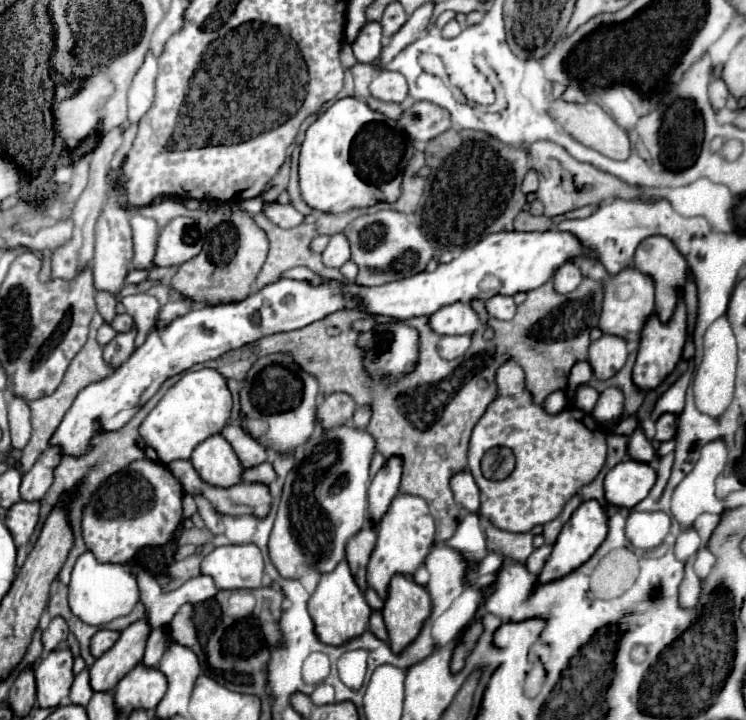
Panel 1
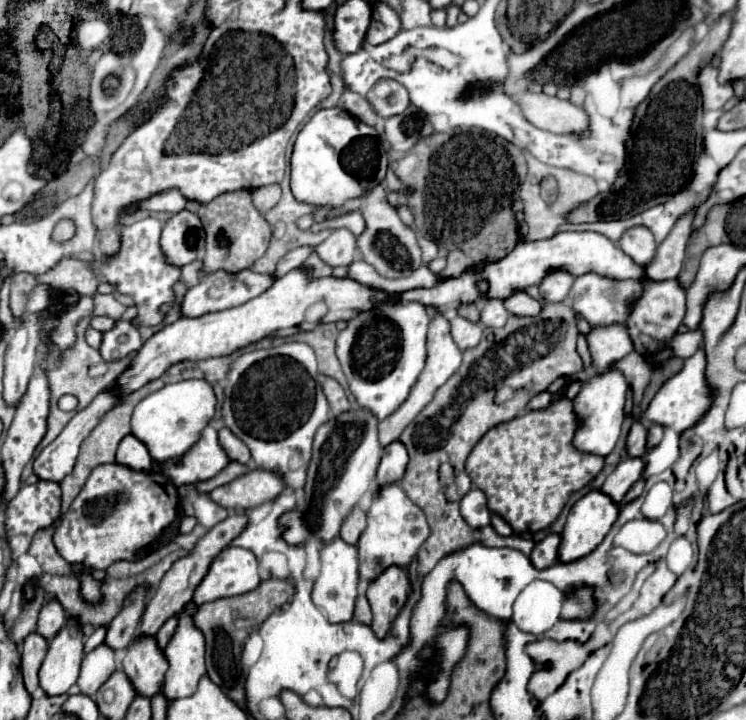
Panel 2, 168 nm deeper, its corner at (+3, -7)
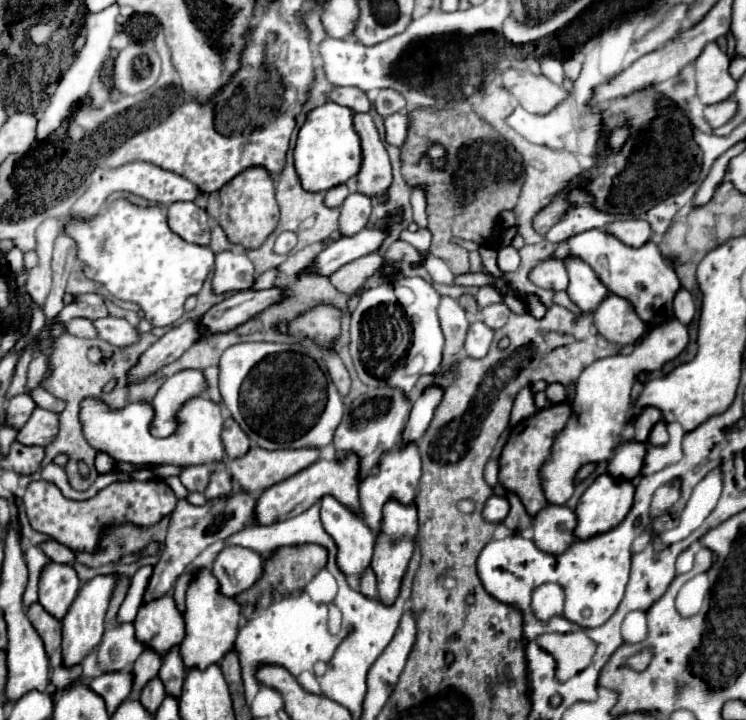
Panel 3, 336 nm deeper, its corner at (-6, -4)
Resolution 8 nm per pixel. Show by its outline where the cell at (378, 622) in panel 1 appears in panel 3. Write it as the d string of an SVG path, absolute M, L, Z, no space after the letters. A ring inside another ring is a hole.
M366 568L362 574L360 574L360 592L362 594L368 594L372 598L372 594L378 594L378 588L376 588L376 576L370 568Z

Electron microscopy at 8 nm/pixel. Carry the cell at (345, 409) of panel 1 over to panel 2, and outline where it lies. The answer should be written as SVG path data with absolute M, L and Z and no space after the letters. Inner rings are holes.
M329 377L323 379L323 393L325 393L327 401L329 401L329 407L331 407L333 415L339 415L339 413L345 413L345 411L351 409L343 387L335 379L329 379Z

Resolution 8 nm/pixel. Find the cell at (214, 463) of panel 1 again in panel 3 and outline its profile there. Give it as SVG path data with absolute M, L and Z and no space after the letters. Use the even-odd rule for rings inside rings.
M194 396L188 402L182 404L182 408L176 414L176 432L168 438L156 438L150 428L154 422L154 406L148 400L130 402L128 406L120 410L108 408L108 404L100 398L84 398L80 402L80 424L82 434L86 442L112 456L118 462L130 462L130 464L172 464L172 466L194 466L194 464L208 464L214 460L222 460L224 444L220 438L222 432L222 408L220 404L212 402L204 396Z

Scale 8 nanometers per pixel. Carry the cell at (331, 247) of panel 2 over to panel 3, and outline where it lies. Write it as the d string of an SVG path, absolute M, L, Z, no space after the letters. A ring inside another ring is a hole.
M354 192L340 206L340 234L356 234L368 224L372 202L366 194Z

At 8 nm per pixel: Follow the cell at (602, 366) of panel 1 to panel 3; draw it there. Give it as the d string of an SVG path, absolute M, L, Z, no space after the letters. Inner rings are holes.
M608 294L594 312L594 324L608 342L632 344L645 334L647 324L638 318L634 306L616 294Z

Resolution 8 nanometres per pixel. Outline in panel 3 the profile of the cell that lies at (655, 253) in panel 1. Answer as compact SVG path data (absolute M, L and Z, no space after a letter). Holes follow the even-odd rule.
M616 220L604 226L606 232L610 232L612 236L616 236L620 242L640 248L644 242L648 242L652 230L650 224L644 220Z

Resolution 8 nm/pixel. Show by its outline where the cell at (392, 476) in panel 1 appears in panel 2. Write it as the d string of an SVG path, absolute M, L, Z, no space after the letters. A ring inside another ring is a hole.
M393 441L387 445L381 465L377 469L377 487L385 487L391 483L397 483L407 469L407 451L405 445L399 441Z

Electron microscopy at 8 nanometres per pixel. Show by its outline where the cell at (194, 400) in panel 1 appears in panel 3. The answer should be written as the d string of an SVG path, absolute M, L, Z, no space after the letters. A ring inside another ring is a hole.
M188 368L172 374L152 400L152 406L156 410L156 422L152 426L152 434L156 436L172 434L172 430L176 430L174 422L176 410L180 410L180 406L188 398L200 396L204 392L206 392L206 380L200 370Z

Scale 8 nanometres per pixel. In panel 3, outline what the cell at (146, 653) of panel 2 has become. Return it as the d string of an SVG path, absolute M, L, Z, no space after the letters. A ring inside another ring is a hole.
M164 594L160 598L154 598L150 602L144 602L138 608L138 616L134 620L134 628L136 628L136 638L140 642L144 642L146 646L156 646L156 650L164 650L164 654L180 644L184 640L184 616L182 612L176 608L176 602L170 594Z

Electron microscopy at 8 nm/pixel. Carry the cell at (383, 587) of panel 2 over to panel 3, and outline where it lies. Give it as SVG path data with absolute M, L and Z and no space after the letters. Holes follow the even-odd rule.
M390 498L382 510L382 526L380 526L376 546L374 546L374 556L370 562L370 568L374 570L374 574L378 578L378 598L382 602L392 602L392 598L396 598L396 594L400 590L400 578L404 576L404 570L412 556L416 532L418 532L416 504L402 504L398 500Z

